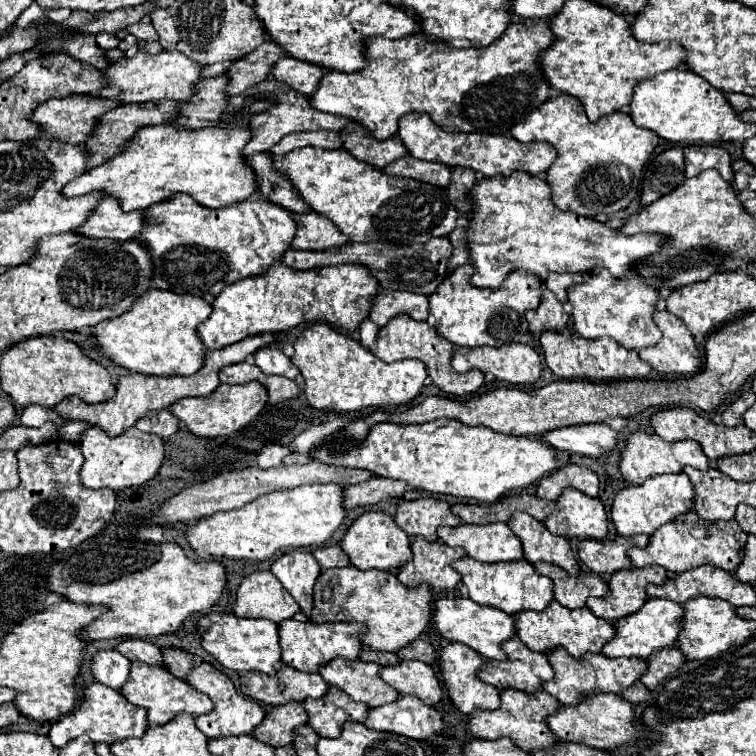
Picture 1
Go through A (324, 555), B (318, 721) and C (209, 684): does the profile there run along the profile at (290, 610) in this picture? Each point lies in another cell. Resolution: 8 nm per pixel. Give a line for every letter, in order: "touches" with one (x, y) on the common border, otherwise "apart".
A: apart
B: apart
C: apart

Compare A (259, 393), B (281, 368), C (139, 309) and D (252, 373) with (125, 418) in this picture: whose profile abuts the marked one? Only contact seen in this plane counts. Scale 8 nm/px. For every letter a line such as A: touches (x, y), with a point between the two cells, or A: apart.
A: touches (195, 396)
B: touches (261, 347)
C: touches (172, 374)
D: touches (229, 365)

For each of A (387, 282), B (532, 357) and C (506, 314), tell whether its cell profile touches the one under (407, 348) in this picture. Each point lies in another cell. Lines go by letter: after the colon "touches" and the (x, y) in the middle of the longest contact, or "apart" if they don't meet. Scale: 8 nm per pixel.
A: apart
B: touches (463, 371)
C: touches (444, 337)

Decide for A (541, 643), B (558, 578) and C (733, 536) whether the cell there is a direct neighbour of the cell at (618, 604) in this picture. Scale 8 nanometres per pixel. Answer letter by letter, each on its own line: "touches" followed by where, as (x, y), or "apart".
A: touches (597, 615)
B: touches (599, 596)
C: touches (652, 565)

